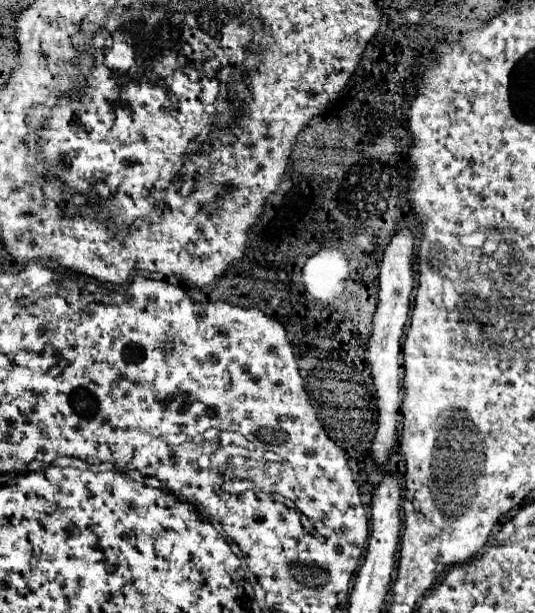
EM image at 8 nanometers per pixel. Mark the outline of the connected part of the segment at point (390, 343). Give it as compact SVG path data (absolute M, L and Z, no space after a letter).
M400 229L390 245L384 251L382 269L380 269L380 293L378 293L378 307L374 315L374 329L372 337L368 341L366 349L366 361L372 367L372 379L376 385L376 403L380 409L378 417L378 431L372 443L374 461L388 463L388 455L392 453L394 445L394 433L402 419L400 415L400 367L402 367L402 349L400 349L400 337L404 331L404 325L408 321L408 309L410 309L410 293L414 287L414 271L412 271L412 257L414 257L414 235L410 229Z

